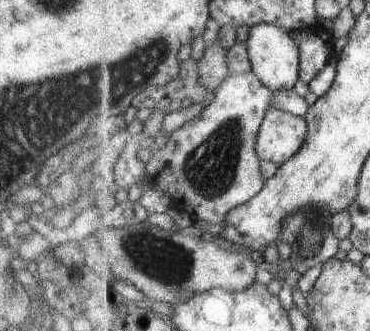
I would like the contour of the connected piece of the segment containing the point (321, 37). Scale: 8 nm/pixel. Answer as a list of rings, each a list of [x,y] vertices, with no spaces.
[[[315,25],[306,30],[292,30],[290,34],[300,45],[299,79],[312,82],[335,56],[332,33],[321,25]]]

